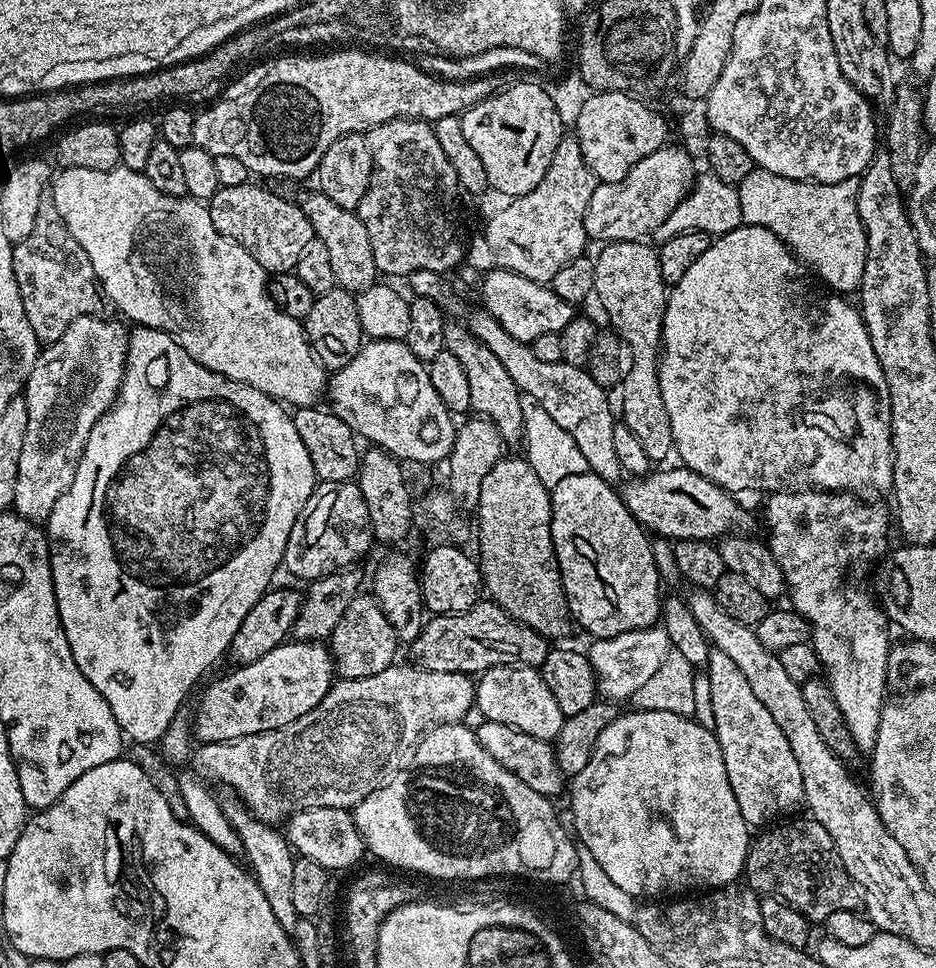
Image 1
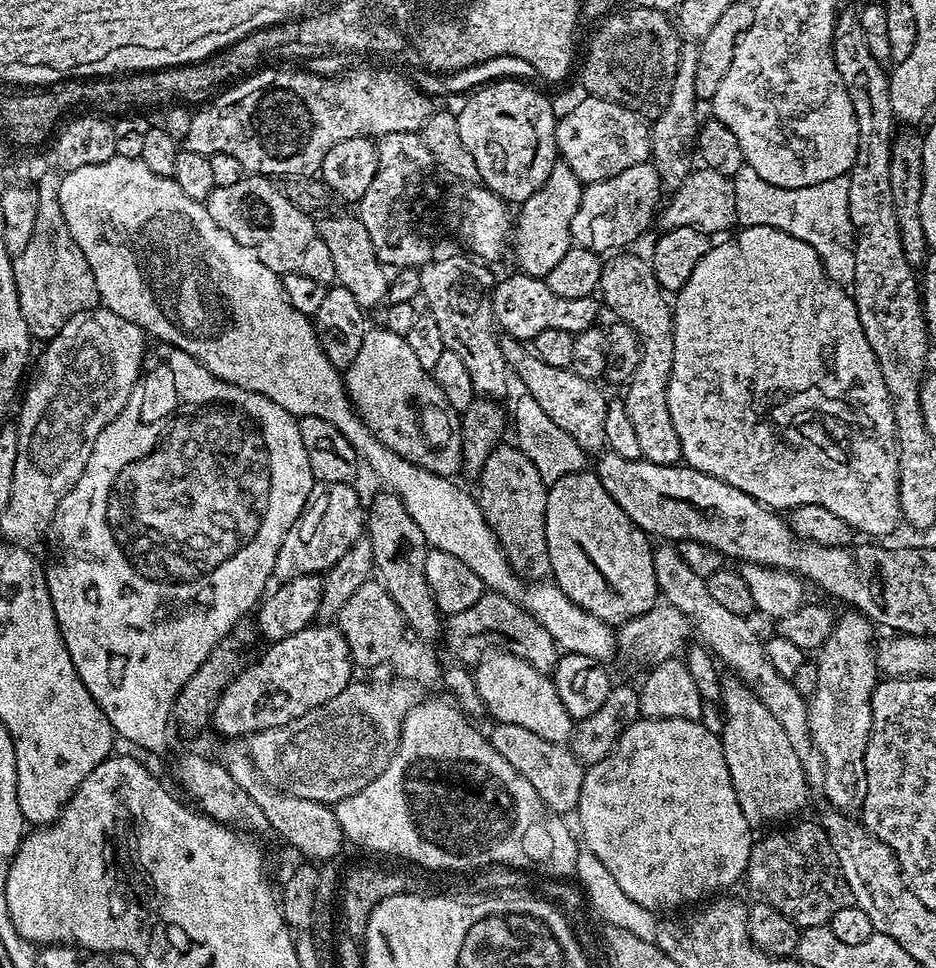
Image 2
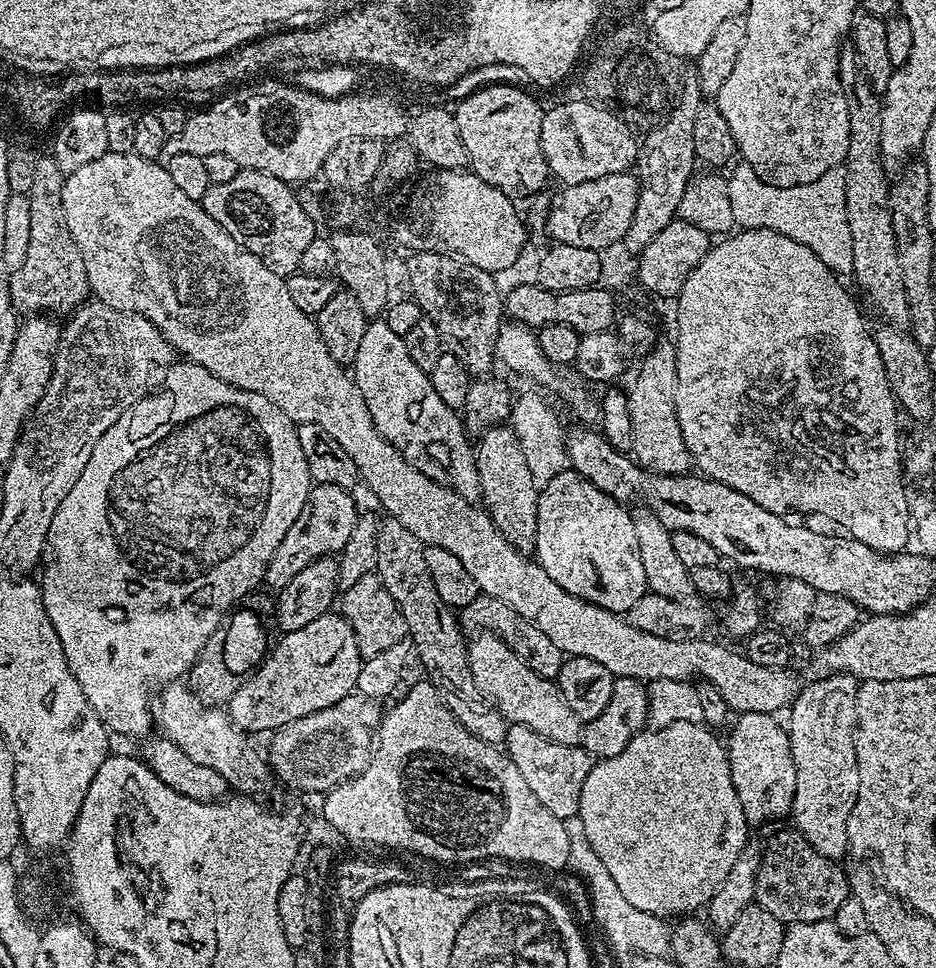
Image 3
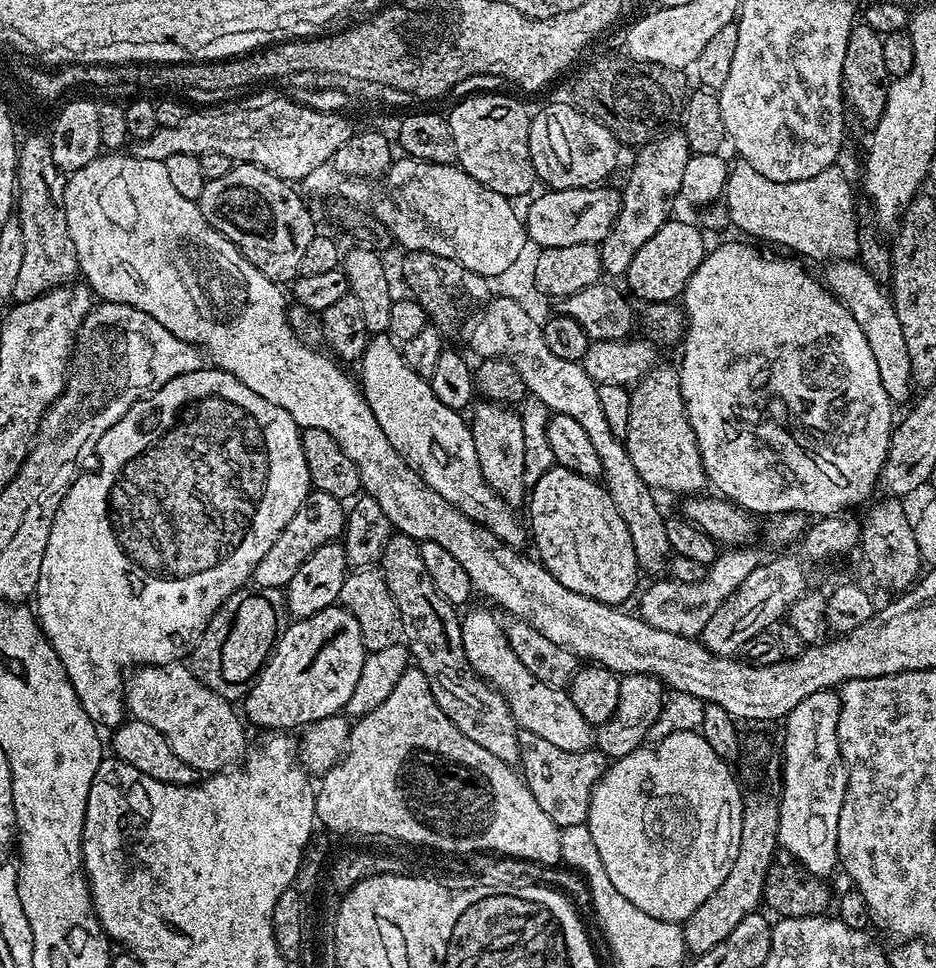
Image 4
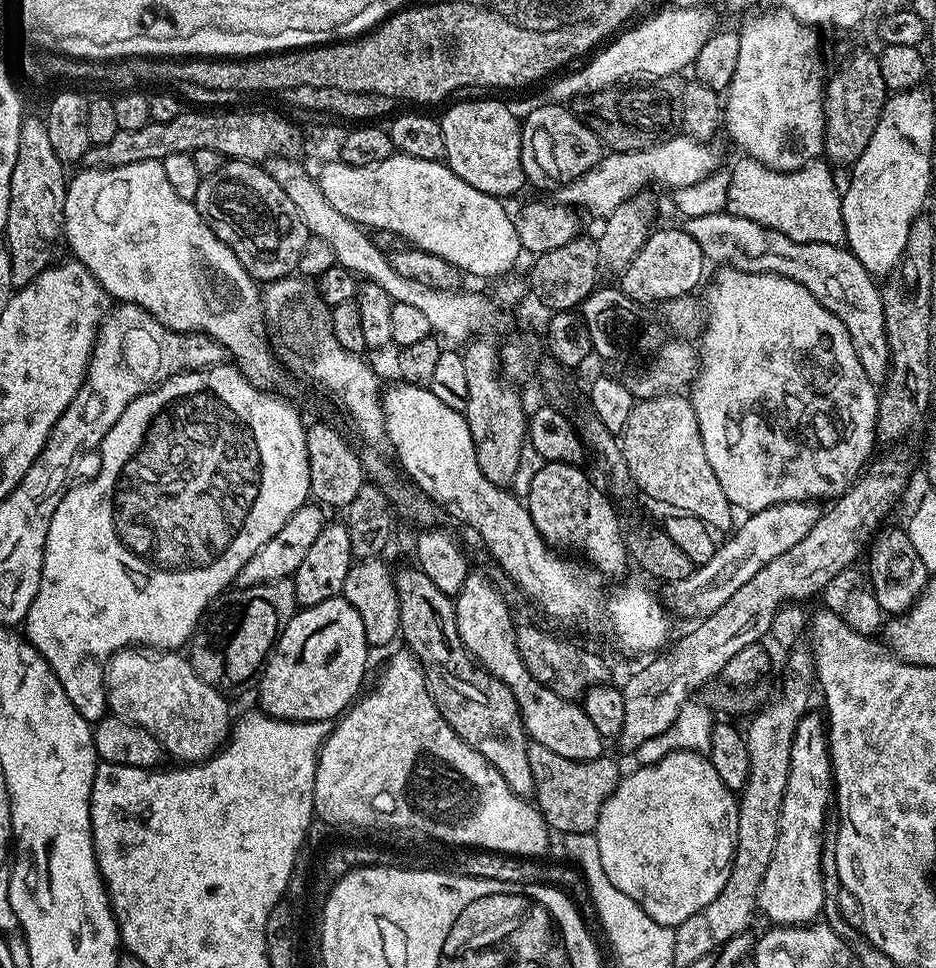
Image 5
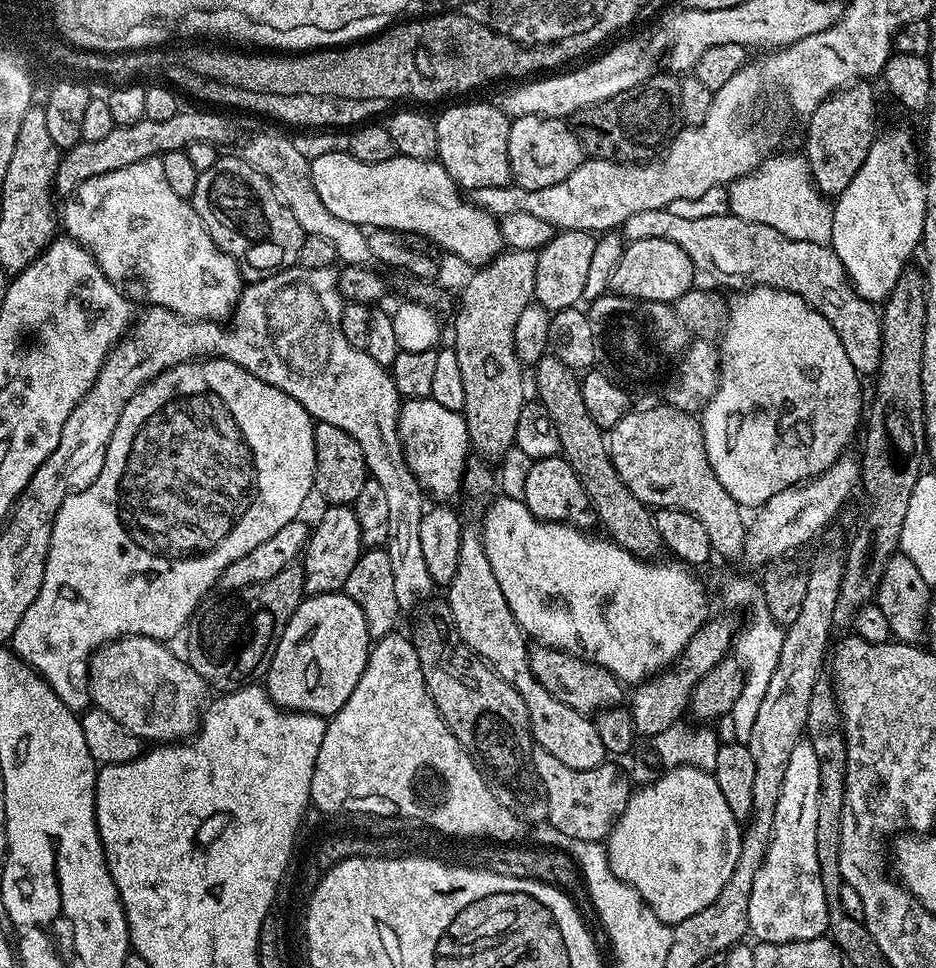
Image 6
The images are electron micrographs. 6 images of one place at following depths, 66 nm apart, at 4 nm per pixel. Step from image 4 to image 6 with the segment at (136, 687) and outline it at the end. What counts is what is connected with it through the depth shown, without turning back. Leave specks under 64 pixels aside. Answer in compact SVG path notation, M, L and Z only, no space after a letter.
M123 636L97 648L88 668L92 704L146 742L187 741L197 731L206 704L204 679L168 647L154 638Z

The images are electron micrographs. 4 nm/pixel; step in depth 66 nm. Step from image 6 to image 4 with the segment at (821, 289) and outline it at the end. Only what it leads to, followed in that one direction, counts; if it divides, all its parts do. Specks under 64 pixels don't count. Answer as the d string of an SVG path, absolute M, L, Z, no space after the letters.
M833 260L827 265L828 268L822 275L823 283L829 292L842 301L846 310L854 314L854 322L862 326L862 334L866 334L866 342L870 344L870 351L874 354L874 362L878 364L878 374L882 374L882 386L886 386L886 394L894 401L900 402L908 396L908 387L913 387L912 367L910 358L906 354L906 338L902 338L902 326L898 323L898 316L894 314L891 295L880 289L881 281L876 279L871 272L865 270L864 265L856 260Z

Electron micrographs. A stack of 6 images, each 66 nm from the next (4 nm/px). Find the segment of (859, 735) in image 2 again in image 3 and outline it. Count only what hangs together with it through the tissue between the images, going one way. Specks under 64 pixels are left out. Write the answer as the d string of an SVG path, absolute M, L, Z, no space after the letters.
M837 674L834 676L826 676L823 678L813 679L813 684L808 684L799 689L796 693L796 699L790 705L790 711L787 713L788 722L786 720L786 729L789 736L790 750L793 754L794 769L797 771L797 789L794 790L794 800L790 820L793 820L795 831L799 832L804 839L810 842L810 846L814 850L818 850L818 854L822 854L828 860L837 862L843 861L843 856L848 848L848 819L850 818L850 810L856 801L858 794L858 758L856 757L856 689L858 681L855 676L847 674Z

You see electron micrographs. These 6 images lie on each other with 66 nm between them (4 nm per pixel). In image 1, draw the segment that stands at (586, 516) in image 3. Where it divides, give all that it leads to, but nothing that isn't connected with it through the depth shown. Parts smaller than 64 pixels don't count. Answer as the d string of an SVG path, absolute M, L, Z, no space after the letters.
M592 471L570 474L551 488L552 541L560 567L564 596L568 600L571 619L576 620L597 640L614 638L630 630L653 627L662 616L660 572L652 553L649 533L639 524L624 504L624 497Z

